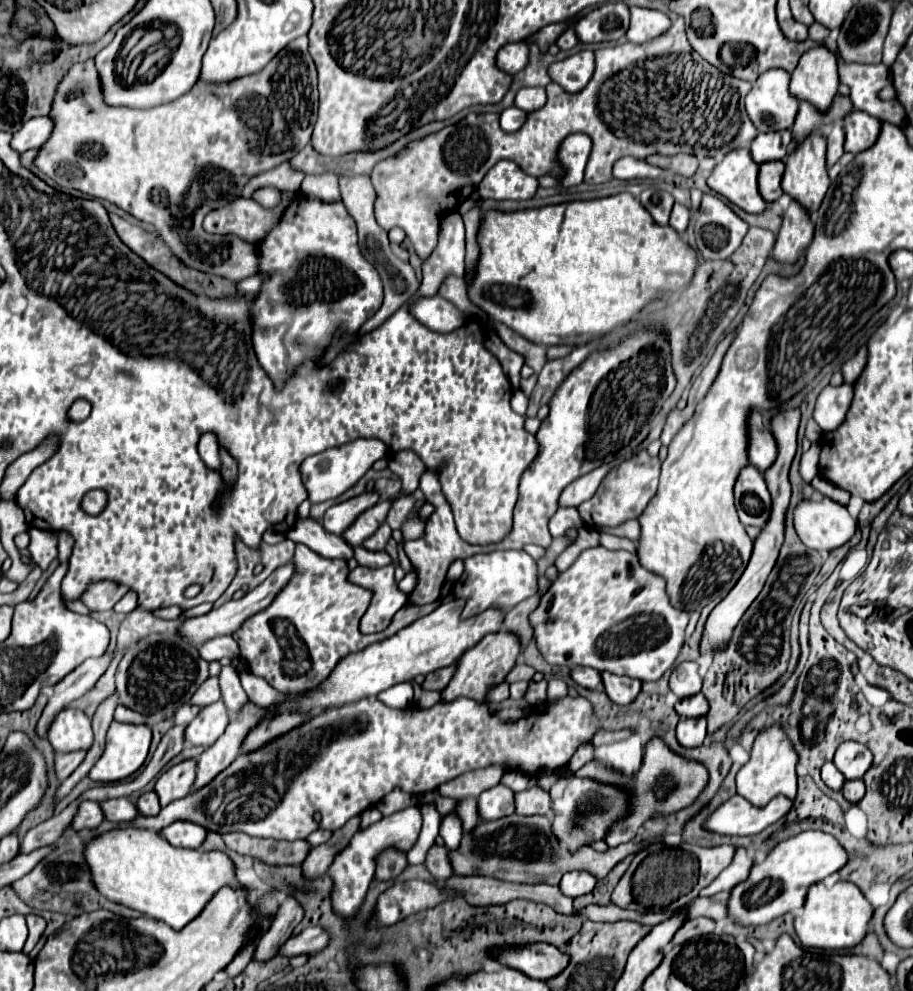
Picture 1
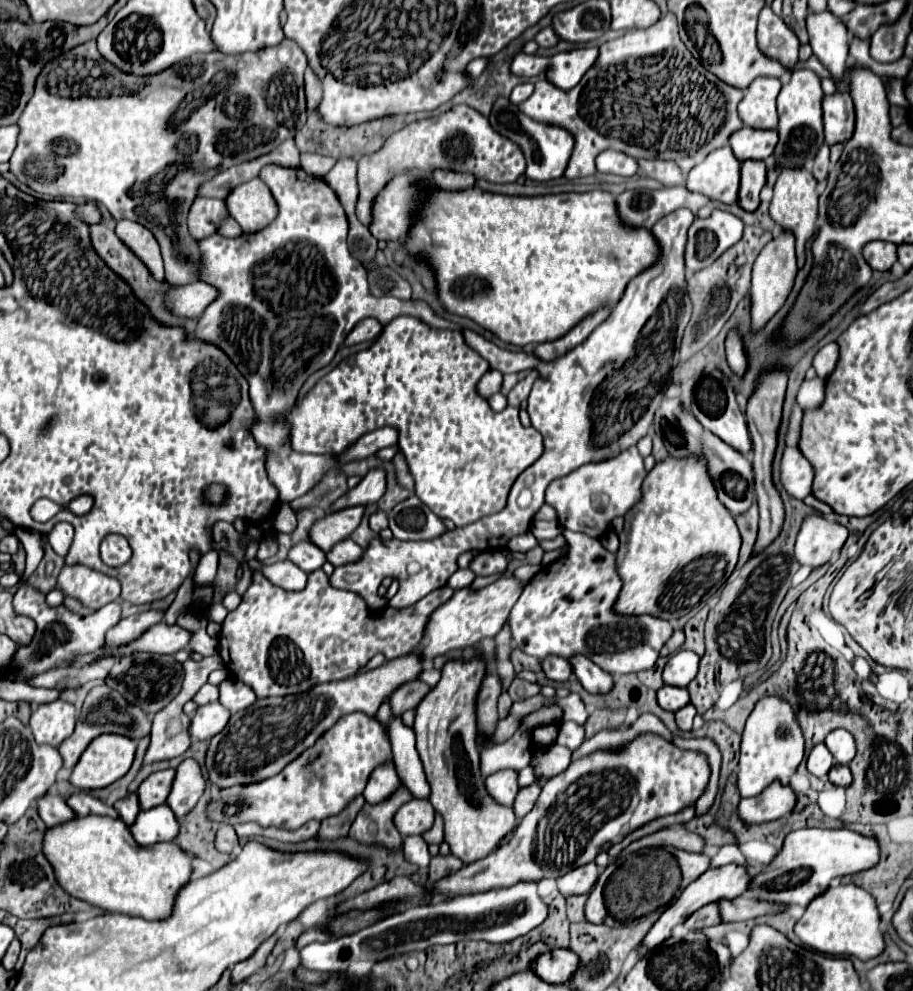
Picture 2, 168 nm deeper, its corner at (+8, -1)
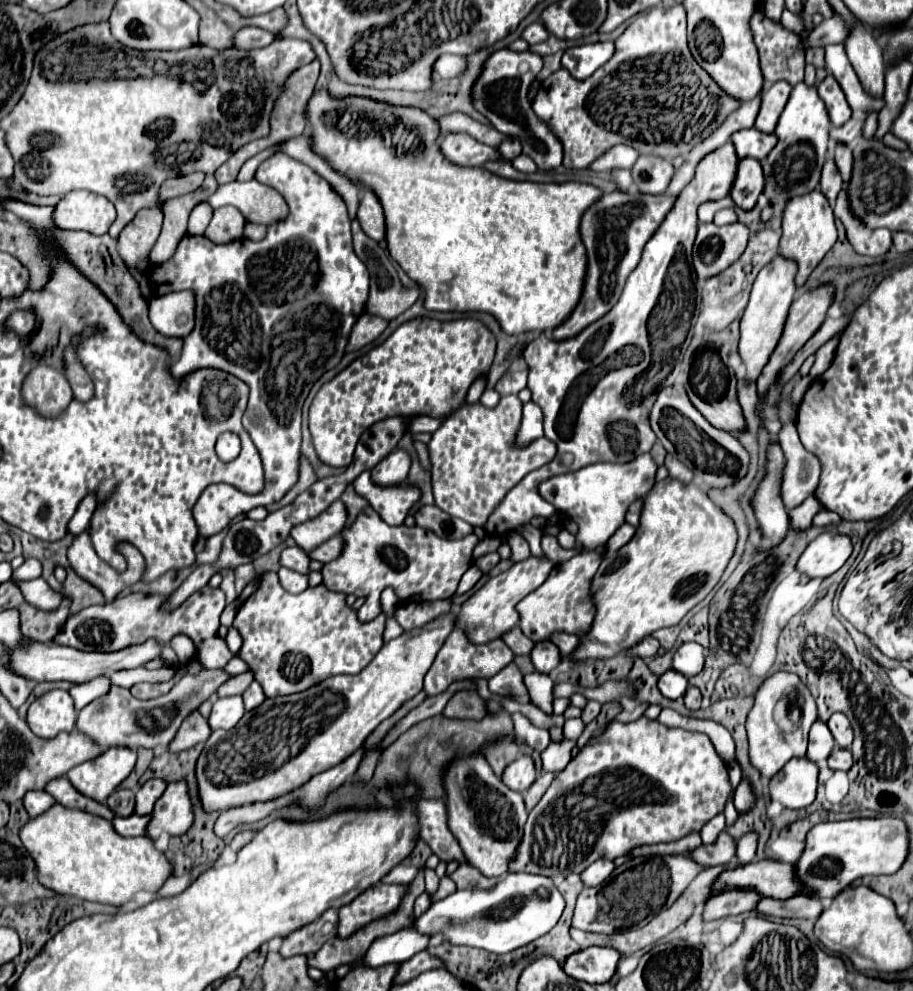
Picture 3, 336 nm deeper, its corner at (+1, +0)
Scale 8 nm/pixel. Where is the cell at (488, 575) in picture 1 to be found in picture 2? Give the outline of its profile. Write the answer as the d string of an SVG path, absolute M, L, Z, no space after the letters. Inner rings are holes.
M484 551L470 563L470 569L476 575L502 575L506 567L508 561L500 551Z

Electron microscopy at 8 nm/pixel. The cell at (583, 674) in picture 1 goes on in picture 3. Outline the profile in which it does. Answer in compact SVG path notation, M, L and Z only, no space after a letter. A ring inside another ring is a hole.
M539 642L539 644L535 644L535 648L531 652L531 660L533 660L533 666L537 672L551 674L559 666L561 654L553 642Z

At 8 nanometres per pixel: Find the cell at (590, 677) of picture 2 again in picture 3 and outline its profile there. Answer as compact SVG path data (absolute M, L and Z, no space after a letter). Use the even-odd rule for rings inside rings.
M555 634L553 636L553 644L559 648L559 652L561 652L563 658L569 658L577 650L579 638L571 636L571 634Z

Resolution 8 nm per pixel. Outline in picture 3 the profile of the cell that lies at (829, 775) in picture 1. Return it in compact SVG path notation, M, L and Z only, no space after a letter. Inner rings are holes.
M815 722L811 732L809 732L809 748L807 748L807 760L819 764L819 762L825 762L831 752L835 748L835 742L833 742L833 736L829 732L829 728L823 724L823 722Z

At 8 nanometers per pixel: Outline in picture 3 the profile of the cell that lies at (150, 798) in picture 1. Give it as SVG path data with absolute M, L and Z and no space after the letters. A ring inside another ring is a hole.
M115 790L109 798L107 798L109 808L113 808L113 812L117 816L131 816L135 812L135 794L133 790Z

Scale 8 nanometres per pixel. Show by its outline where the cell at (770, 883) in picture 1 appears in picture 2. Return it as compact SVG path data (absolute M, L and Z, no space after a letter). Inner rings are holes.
M800 829L792 831L778 857L754 877L750 891L756 899L808 907L812 899L822 895L836 877L860 873L876 867L880 861L880 845L874 837L842 829Z

